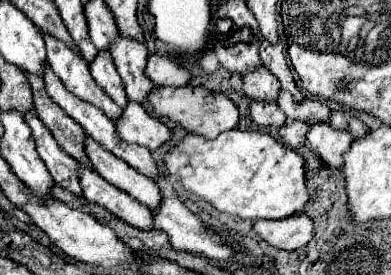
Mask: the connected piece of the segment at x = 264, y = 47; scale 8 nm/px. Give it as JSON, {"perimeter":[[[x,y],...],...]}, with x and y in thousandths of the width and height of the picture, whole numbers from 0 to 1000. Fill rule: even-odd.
{"perimeter":[[[670,145],[665,160],[665,211],[670,211],[670,233],[716,291],[721,305],[721,327],[737,327],[757,371],[777,371],[783,349],[757,320],[757,298],[752,298],[752,276],[731,233],[731,211],[726,211],[726,167],[711,153],[711,160],[685,160],[680,145]]]}

